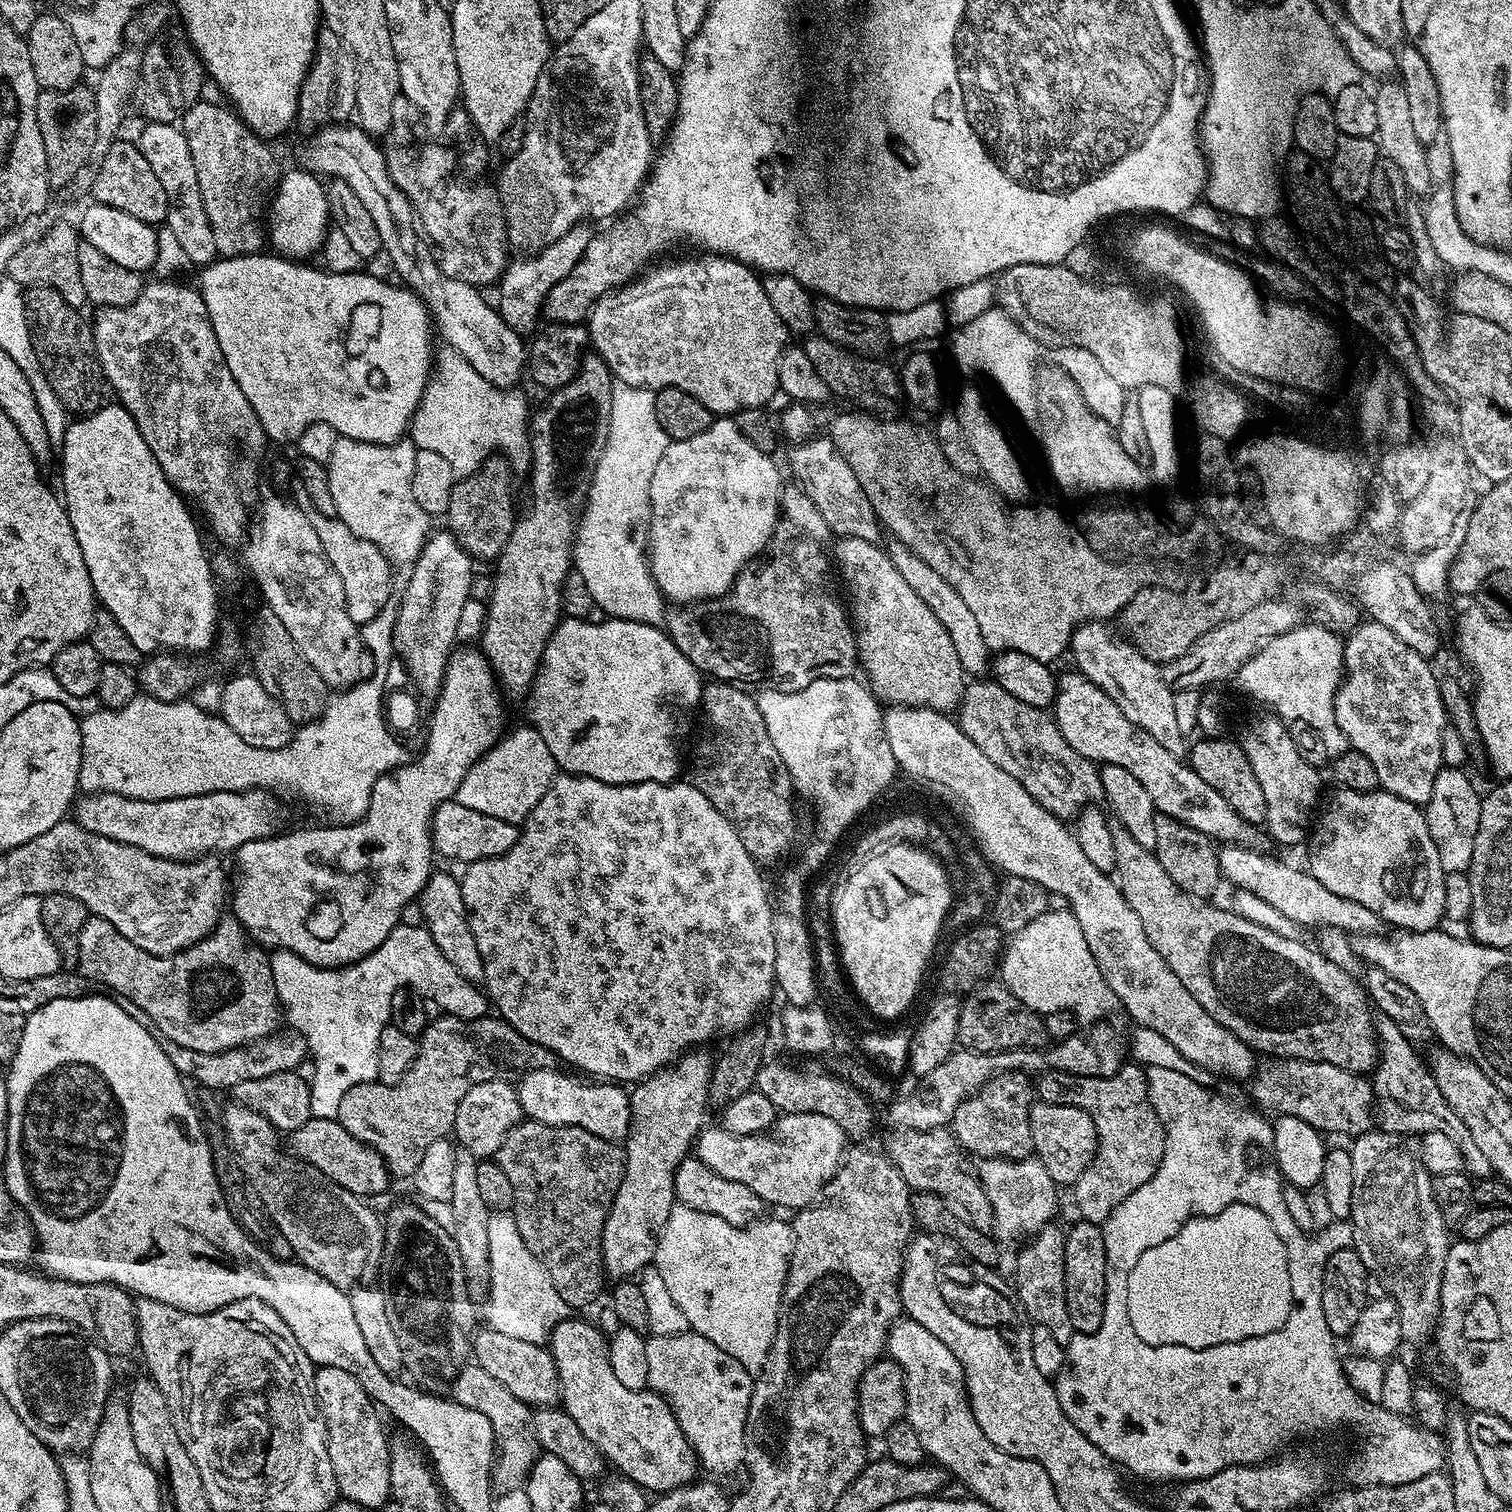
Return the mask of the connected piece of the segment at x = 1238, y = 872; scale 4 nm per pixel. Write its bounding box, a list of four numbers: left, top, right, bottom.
[1219,846,1382,936]

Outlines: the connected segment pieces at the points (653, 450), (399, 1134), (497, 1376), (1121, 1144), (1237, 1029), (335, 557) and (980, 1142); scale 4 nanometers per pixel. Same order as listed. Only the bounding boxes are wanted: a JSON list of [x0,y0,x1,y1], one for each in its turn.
[[572,383,670,626],[336,1014,558,1178],[471,1326,560,1406],[1038,1062,1166,1225],[1112,826,1378,1074],[307,507,393,626],[950,1072,1034,1160]]

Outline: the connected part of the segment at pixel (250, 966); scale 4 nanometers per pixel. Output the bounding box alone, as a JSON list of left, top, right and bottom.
[78,914,282,1052]

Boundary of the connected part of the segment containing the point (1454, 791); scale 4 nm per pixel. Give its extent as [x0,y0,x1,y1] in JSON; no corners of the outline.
[1423,766,1481,874]

